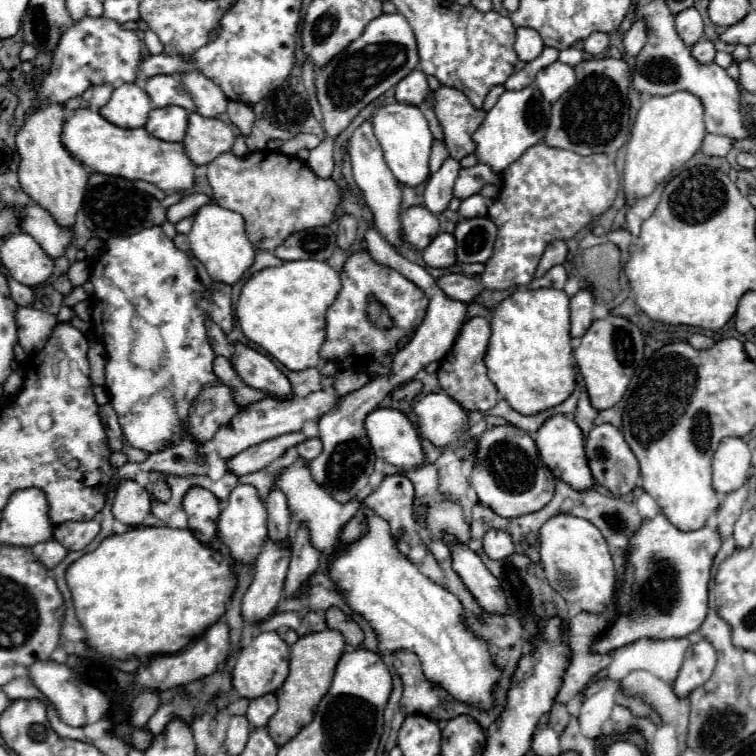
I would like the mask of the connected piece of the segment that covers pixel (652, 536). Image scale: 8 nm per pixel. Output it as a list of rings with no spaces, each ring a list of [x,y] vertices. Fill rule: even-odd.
[[[662,513],[650,521],[644,521],[638,533],[632,537],[628,547],[628,569],[618,589],[618,619],[598,641],[594,641],[594,653],[608,653],[612,649],[620,649],[628,643],[634,643],[642,637],[650,639],[680,639],[686,637],[702,625],[708,613],[708,581],[710,567],[716,551],[720,549],[720,535],[712,527],[702,527],[692,533],[684,533],[676,529]]]

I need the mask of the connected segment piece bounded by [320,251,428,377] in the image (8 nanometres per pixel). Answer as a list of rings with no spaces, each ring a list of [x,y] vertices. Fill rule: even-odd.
[[[368,251],[350,253],[340,273],[340,279],[342,279],[342,289],[326,313],[326,343],[322,345],[322,351],[320,351],[322,359],[328,361],[336,357],[368,373],[370,377],[378,375],[390,367],[392,355],[398,351],[396,343],[404,335],[410,335],[424,319],[428,299],[412,281],[400,277],[400,273],[396,273],[390,267],[382,267],[374,263]],[[372,293],[390,311],[390,317],[394,319],[394,325],[390,329],[376,329],[368,321],[366,303]]]

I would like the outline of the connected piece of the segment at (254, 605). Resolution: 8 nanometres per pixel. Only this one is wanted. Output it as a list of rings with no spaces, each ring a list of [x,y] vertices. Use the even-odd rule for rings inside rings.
[[[268,541],[256,559],[252,583],[242,599],[242,619],[246,625],[264,621],[284,595],[284,579],[290,561],[290,547]]]

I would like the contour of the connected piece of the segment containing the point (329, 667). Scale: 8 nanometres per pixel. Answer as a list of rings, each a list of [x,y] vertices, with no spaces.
[[[332,629],[304,635],[296,641],[296,645],[292,645],[292,649],[290,649],[290,675],[284,681],[282,691],[280,689],[276,691],[278,711],[268,721],[268,733],[278,747],[282,747],[292,737],[296,737],[296,733],[312,721],[320,699],[330,689],[330,683],[332,683],[332,677],[336,671],[336,663],[342,657],[344,649],[346,649],[346,643],[344,643],[342,633],[336,633]]]

